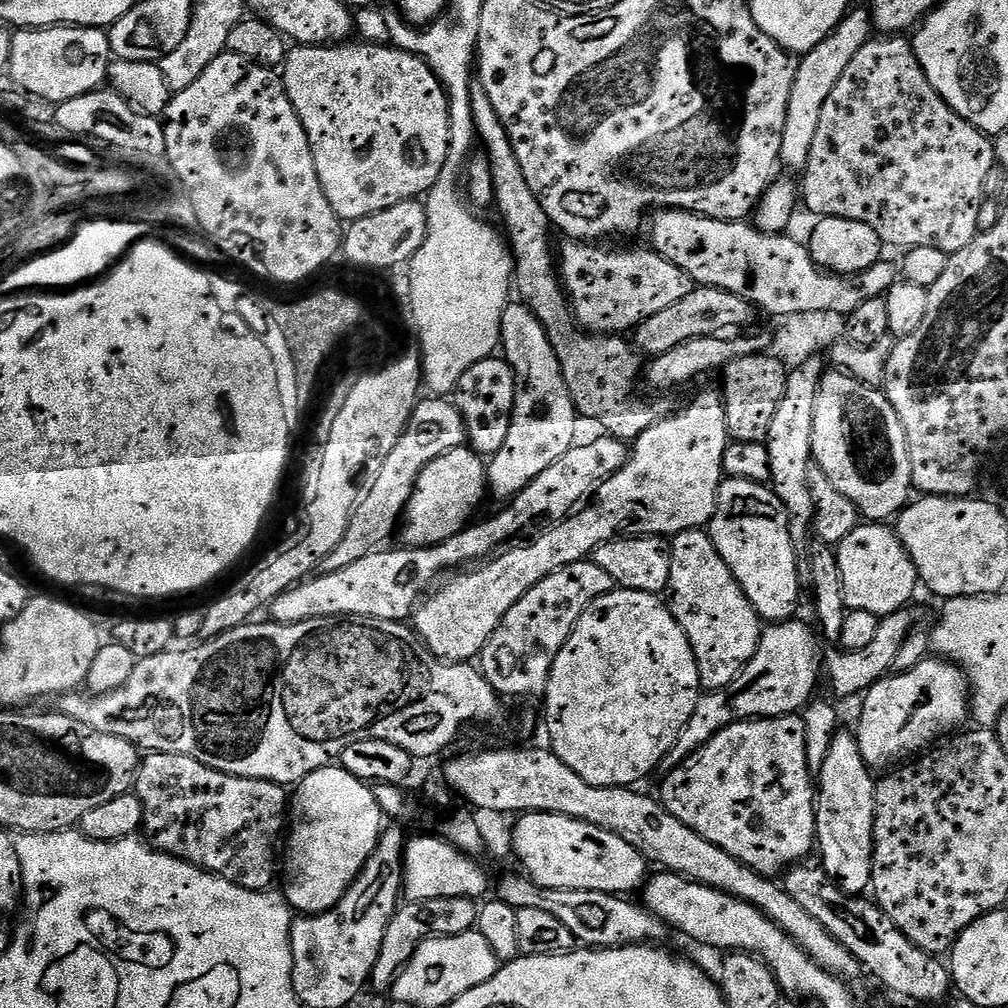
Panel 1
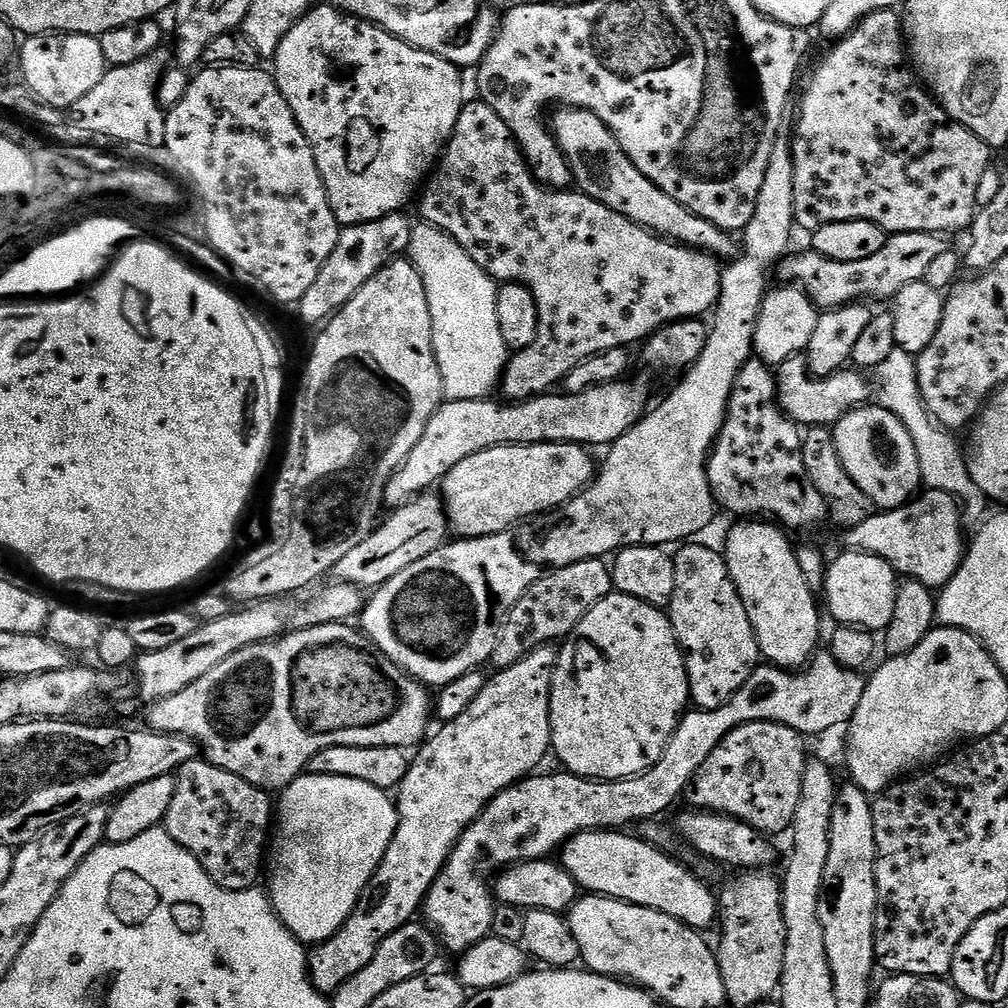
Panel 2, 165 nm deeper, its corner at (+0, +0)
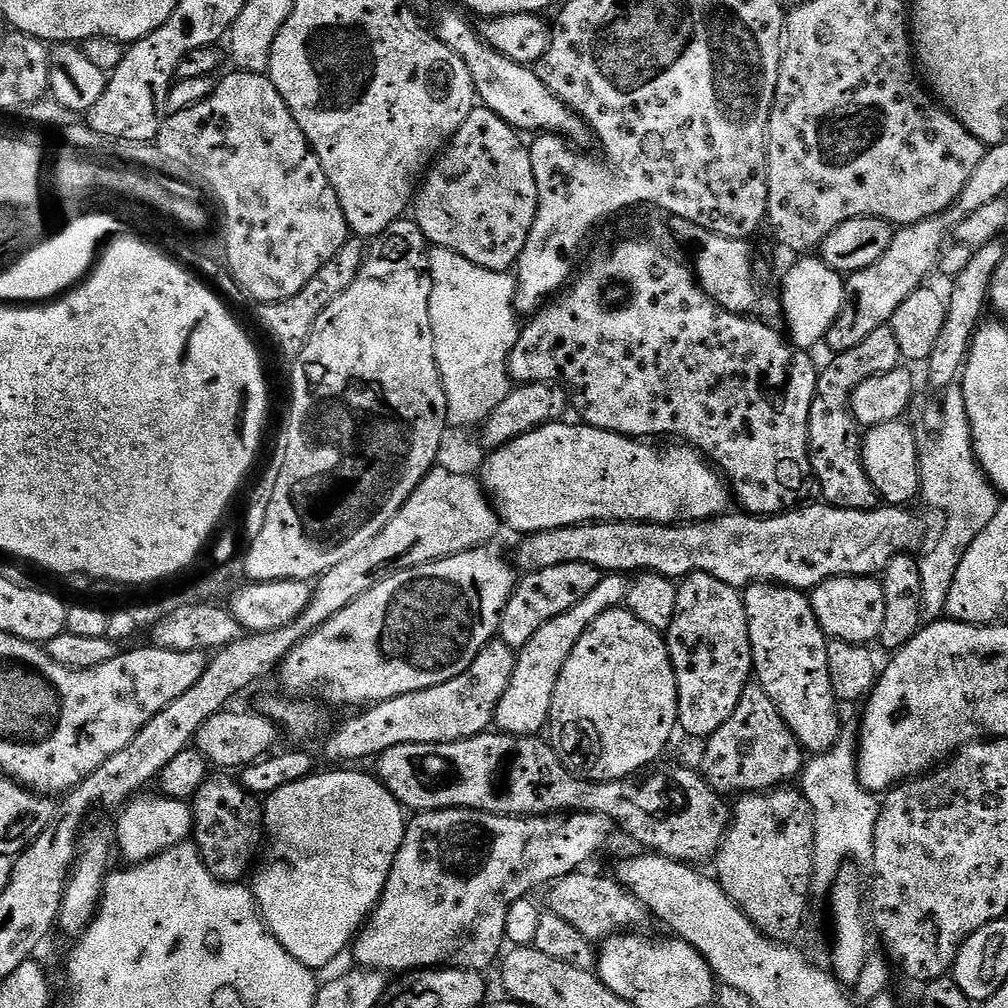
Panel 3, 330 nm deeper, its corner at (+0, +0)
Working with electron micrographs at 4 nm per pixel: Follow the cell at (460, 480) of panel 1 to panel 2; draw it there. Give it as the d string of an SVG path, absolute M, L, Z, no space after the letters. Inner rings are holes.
M503 444L458 462L450 474L438 485L439 495L448 516L448 527L457 537L465 540L498 534L507 528L546 512L560 508L567 500L584 491L594 479L594 464L587 447L582 444Z

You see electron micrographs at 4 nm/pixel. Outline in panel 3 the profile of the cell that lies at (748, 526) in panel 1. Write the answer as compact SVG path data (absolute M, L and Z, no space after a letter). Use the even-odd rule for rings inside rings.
M775 582L749 584L742 592L746 606L746 618L750 626L750 646L752 647L752 667L755 679L766 690L770 702L782 714L786 726L796 735L796 740L805 753L815 754L830 750L840 737L842 721L836 713L838 701L830 686L830 666L828 665L828 641L822 626L812 609L811 599L801 589L790 588Z

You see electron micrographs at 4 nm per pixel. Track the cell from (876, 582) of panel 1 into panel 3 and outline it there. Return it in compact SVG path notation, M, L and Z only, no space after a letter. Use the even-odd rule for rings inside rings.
M836 576L811 589L810 599L825 636L865 646L879 641L882 618L886 614L884 585L879 579L871 576Z

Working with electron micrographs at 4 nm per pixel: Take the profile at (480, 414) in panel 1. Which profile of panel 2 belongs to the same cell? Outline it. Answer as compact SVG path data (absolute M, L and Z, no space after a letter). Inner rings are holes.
M481 99L473 100L473 104L472 101L465 103L458 114L454 134L449 138L434 171L423 185L422 195L419 197L419 200L421 199L419 219L425 224L432 224L438 230L442 230L450 238L454 238L454 242L458 242L458 246L462 246L462 250L466 250L466 254L470 254L470 258L474 258L474 262L478 262L478 266L482 266L485 274L491 276L493 280L505 284L525 284L530 294L534 294L534 302L538 306L538 334L534 334L534 342L530 342L530 346L513 351L508 357L508 364L504 367L504 374L500 377L498 385L499 395L505 401L519 402L528 400L532 396L551 393L555 389L552 387L555 384L557 387L564 376L570 374L574 366L578 366L578 362L586 362L586 358L602 350L631 349L632 344L639 345L647 341L648 337L653 336L665 324L678 320L704 318L715 309L722 282L722 264L717 257L711 256L709 252L700 252L697 248L687 248L684 244L677 244L675 240L666 240L656 232L651 232L649 228L630 222L630 218L622 218L622 214L614 214L610 206L602 206L602 202L590 198L585 192L545 187L532 176L532 171L520 152L519 143L506 122Z

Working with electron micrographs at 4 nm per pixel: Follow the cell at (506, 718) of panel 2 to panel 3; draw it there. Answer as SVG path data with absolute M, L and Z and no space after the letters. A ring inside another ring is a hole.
M624 574L601 575L598 586L574 606L574 610L566 610L566 614L558 614L551 622L546 622L524 648L519 649L514 678L510 678L510 686L506 686L506 694L502 694L502 702L496 707L495 727L512 736L534 736L549 727L552 714L552 695L558 686L558 678L562 674L562 666L566 666L566 658L578 646L578 638L586 634L586 630L602 614L612 608L624 604L628 593L629 577Z

